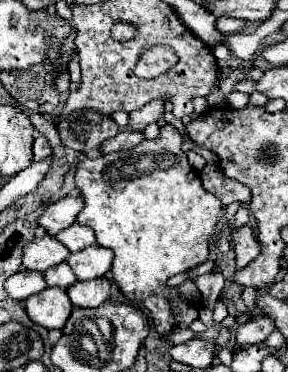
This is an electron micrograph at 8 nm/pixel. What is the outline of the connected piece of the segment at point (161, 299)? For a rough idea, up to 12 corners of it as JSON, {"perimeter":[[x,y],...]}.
{"perimeter":[[181,133],[87,157],[77,221],[129,303],[173,329],[165,281],[223,209]]}

